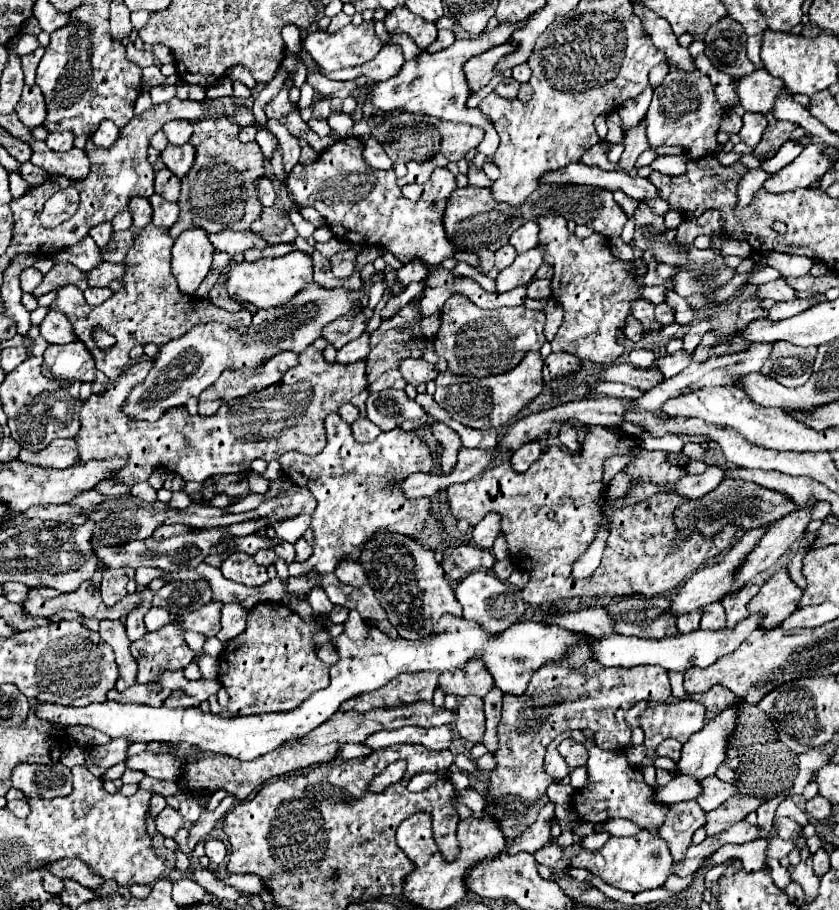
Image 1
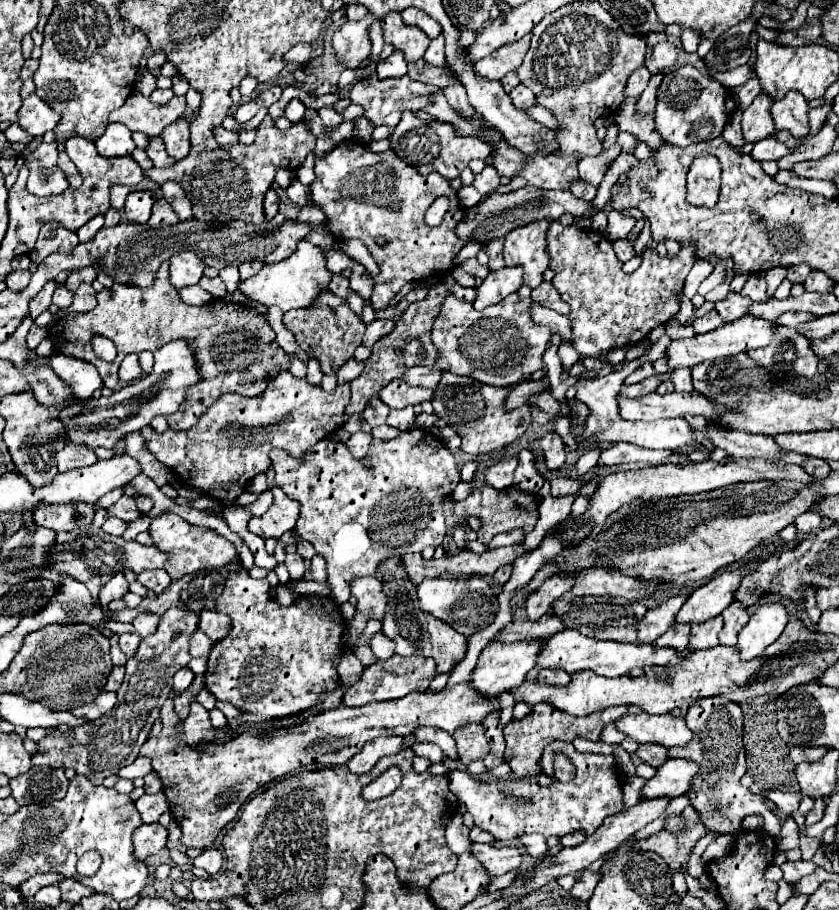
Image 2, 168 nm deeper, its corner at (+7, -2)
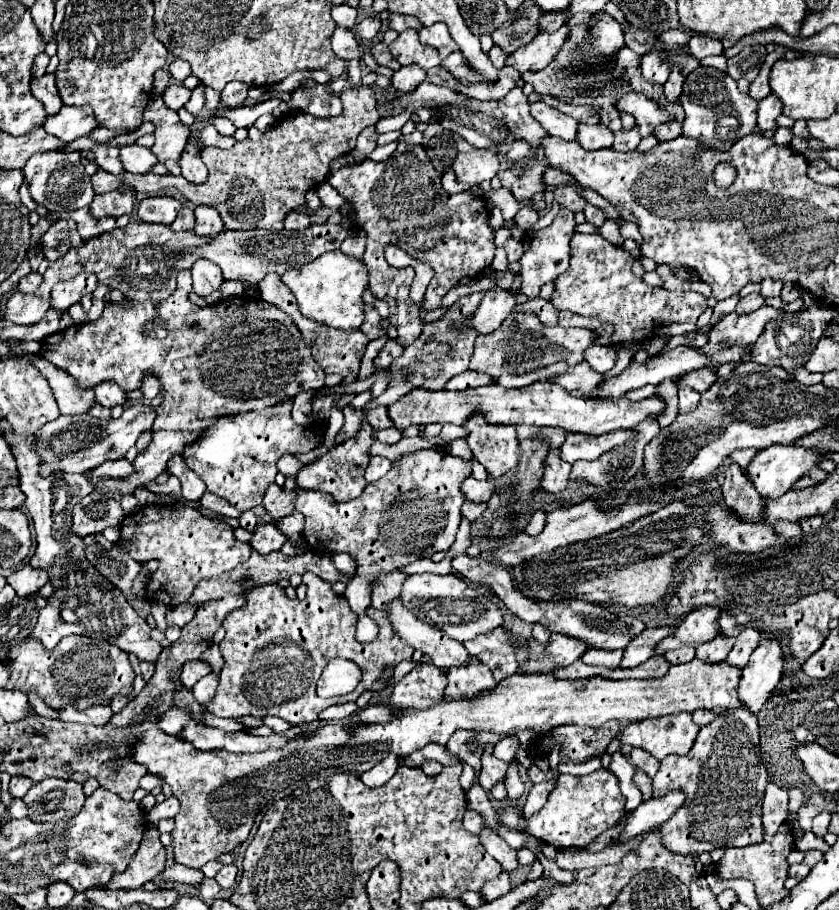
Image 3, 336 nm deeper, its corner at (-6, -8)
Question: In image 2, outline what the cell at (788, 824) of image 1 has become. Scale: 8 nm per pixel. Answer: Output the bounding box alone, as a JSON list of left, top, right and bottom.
[670,698,781,837]

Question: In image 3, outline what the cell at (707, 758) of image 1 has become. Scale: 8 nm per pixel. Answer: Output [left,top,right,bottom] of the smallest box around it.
[617,792,685,844]

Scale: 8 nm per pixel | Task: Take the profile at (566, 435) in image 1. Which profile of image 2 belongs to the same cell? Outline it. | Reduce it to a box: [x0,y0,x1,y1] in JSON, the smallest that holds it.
[540,432,566,468]

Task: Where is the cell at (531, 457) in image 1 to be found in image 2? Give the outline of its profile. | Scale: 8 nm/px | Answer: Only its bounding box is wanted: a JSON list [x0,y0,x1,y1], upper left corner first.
[486,458,518,490]

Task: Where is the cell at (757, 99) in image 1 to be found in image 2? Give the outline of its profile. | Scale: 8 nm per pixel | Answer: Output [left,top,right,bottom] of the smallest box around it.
[772,92,808,138]

